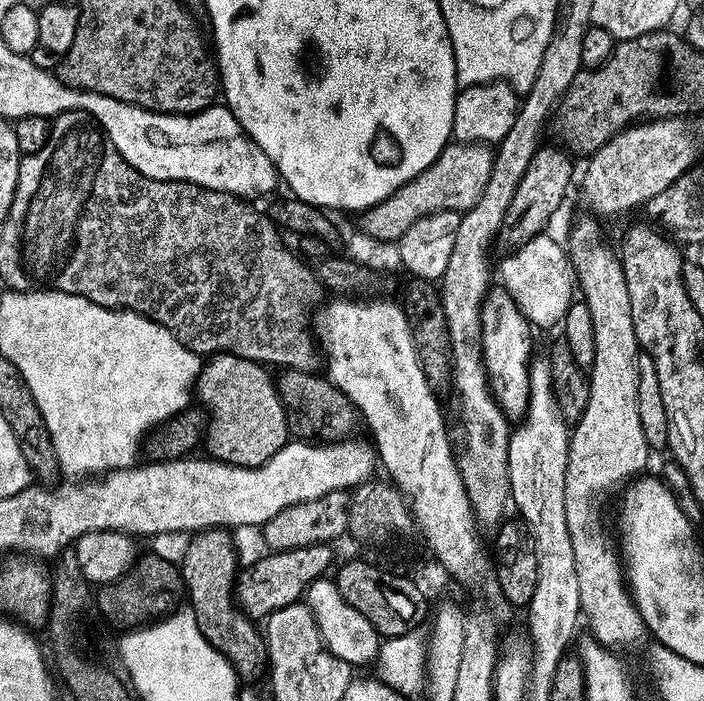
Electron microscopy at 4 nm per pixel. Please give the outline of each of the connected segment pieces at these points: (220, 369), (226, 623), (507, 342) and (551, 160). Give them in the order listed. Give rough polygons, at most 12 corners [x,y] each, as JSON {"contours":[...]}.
{"contours":[[[229,352],[207,369],[207,455],[256,468],[288,443],[265,365]],[[227,528],[193,535],[178,560],[202,638],[237,677],[261,671],[264,637],[236,603]],[[507,290],[482,306],[484,368],[509,418],[530,406],[530,321]],[[559,145],[537,148],[514,190],[499,243],[548,228],[574,168]]]}

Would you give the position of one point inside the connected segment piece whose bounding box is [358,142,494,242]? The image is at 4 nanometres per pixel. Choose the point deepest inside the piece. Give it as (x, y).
(453, 183)

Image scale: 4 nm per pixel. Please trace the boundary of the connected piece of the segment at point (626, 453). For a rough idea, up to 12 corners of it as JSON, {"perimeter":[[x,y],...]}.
{"perimeter":[[572,228],[594,321],[571,429],[566,525],[580,611],[609,650],[646,637],[596,499],[648,464],[624,265]]}

